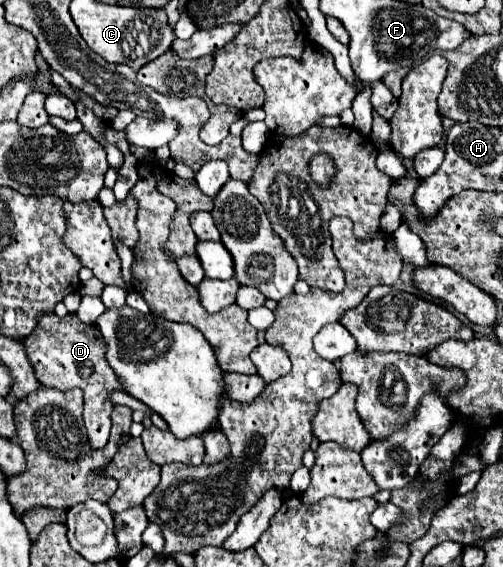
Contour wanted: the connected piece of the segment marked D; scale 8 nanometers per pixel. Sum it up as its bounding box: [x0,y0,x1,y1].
[25,313,119,449]

